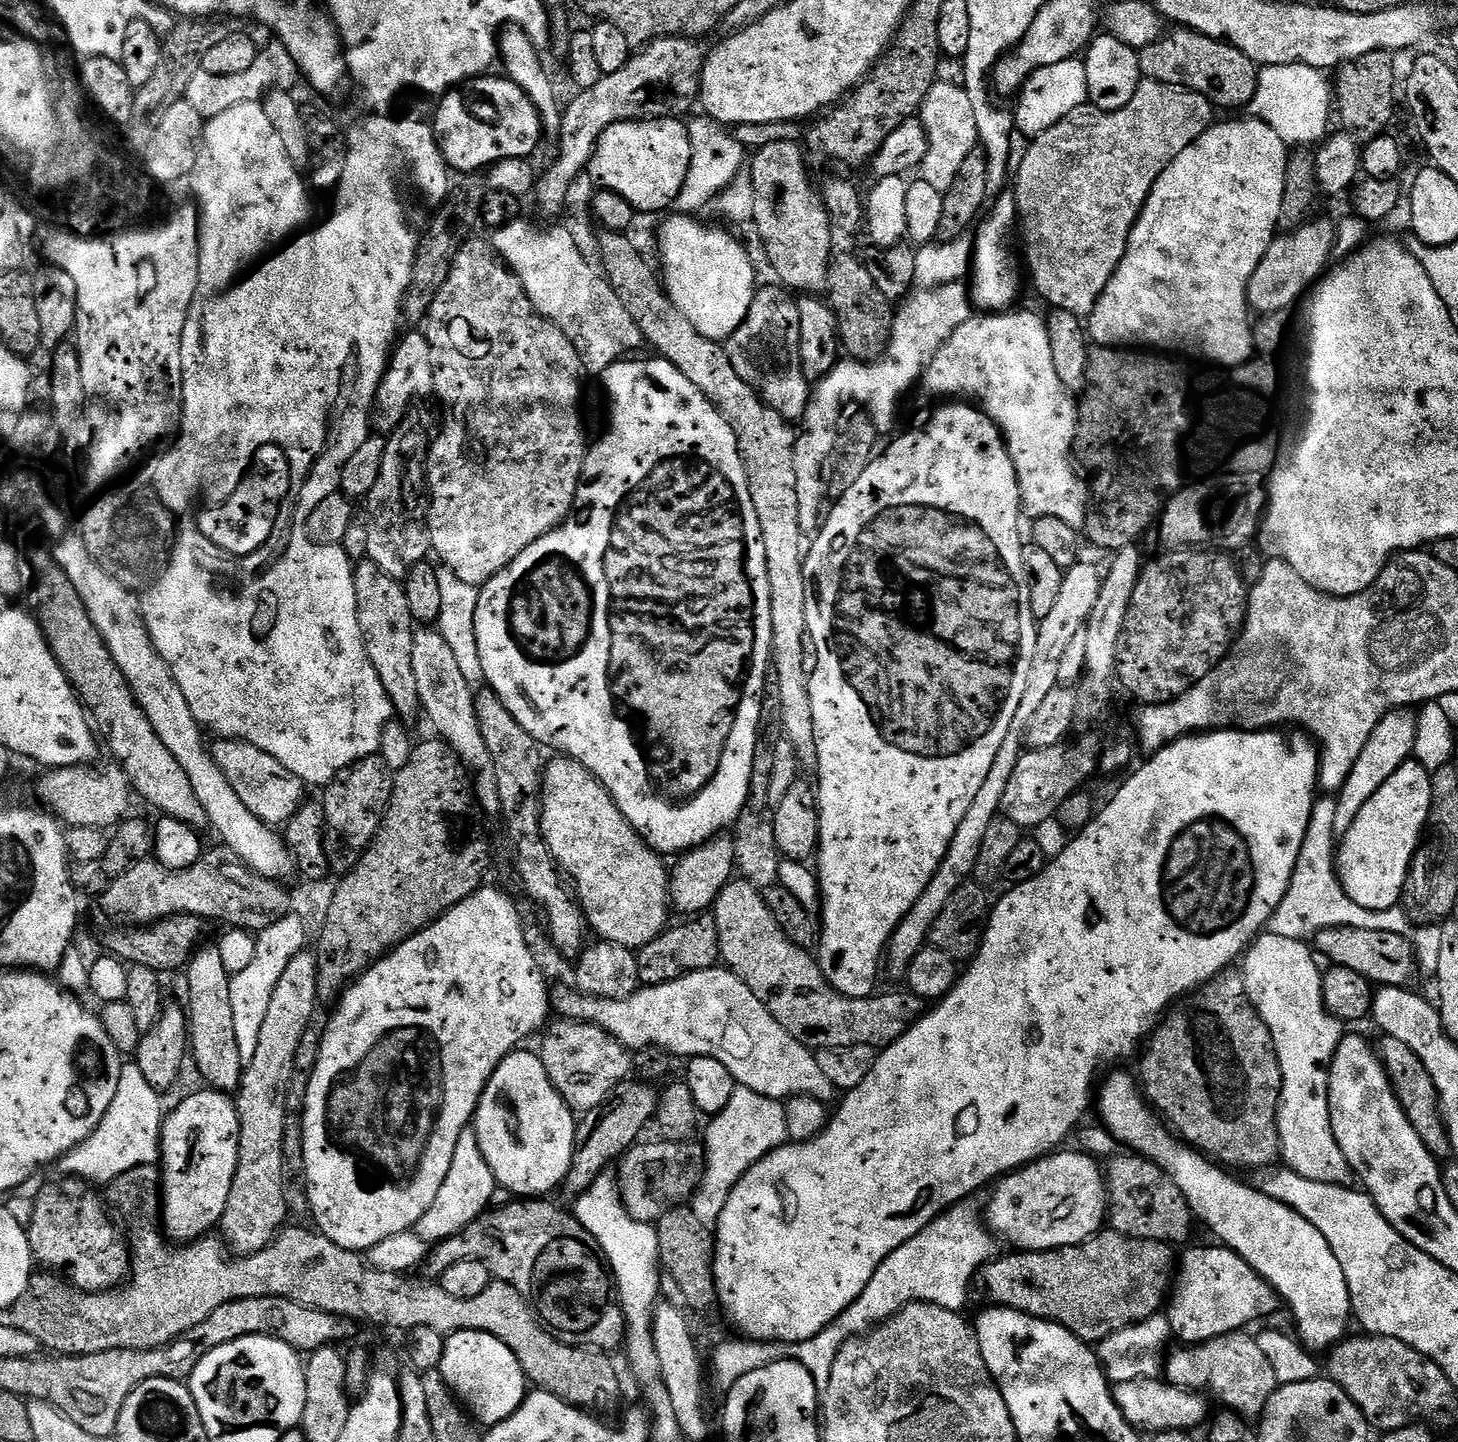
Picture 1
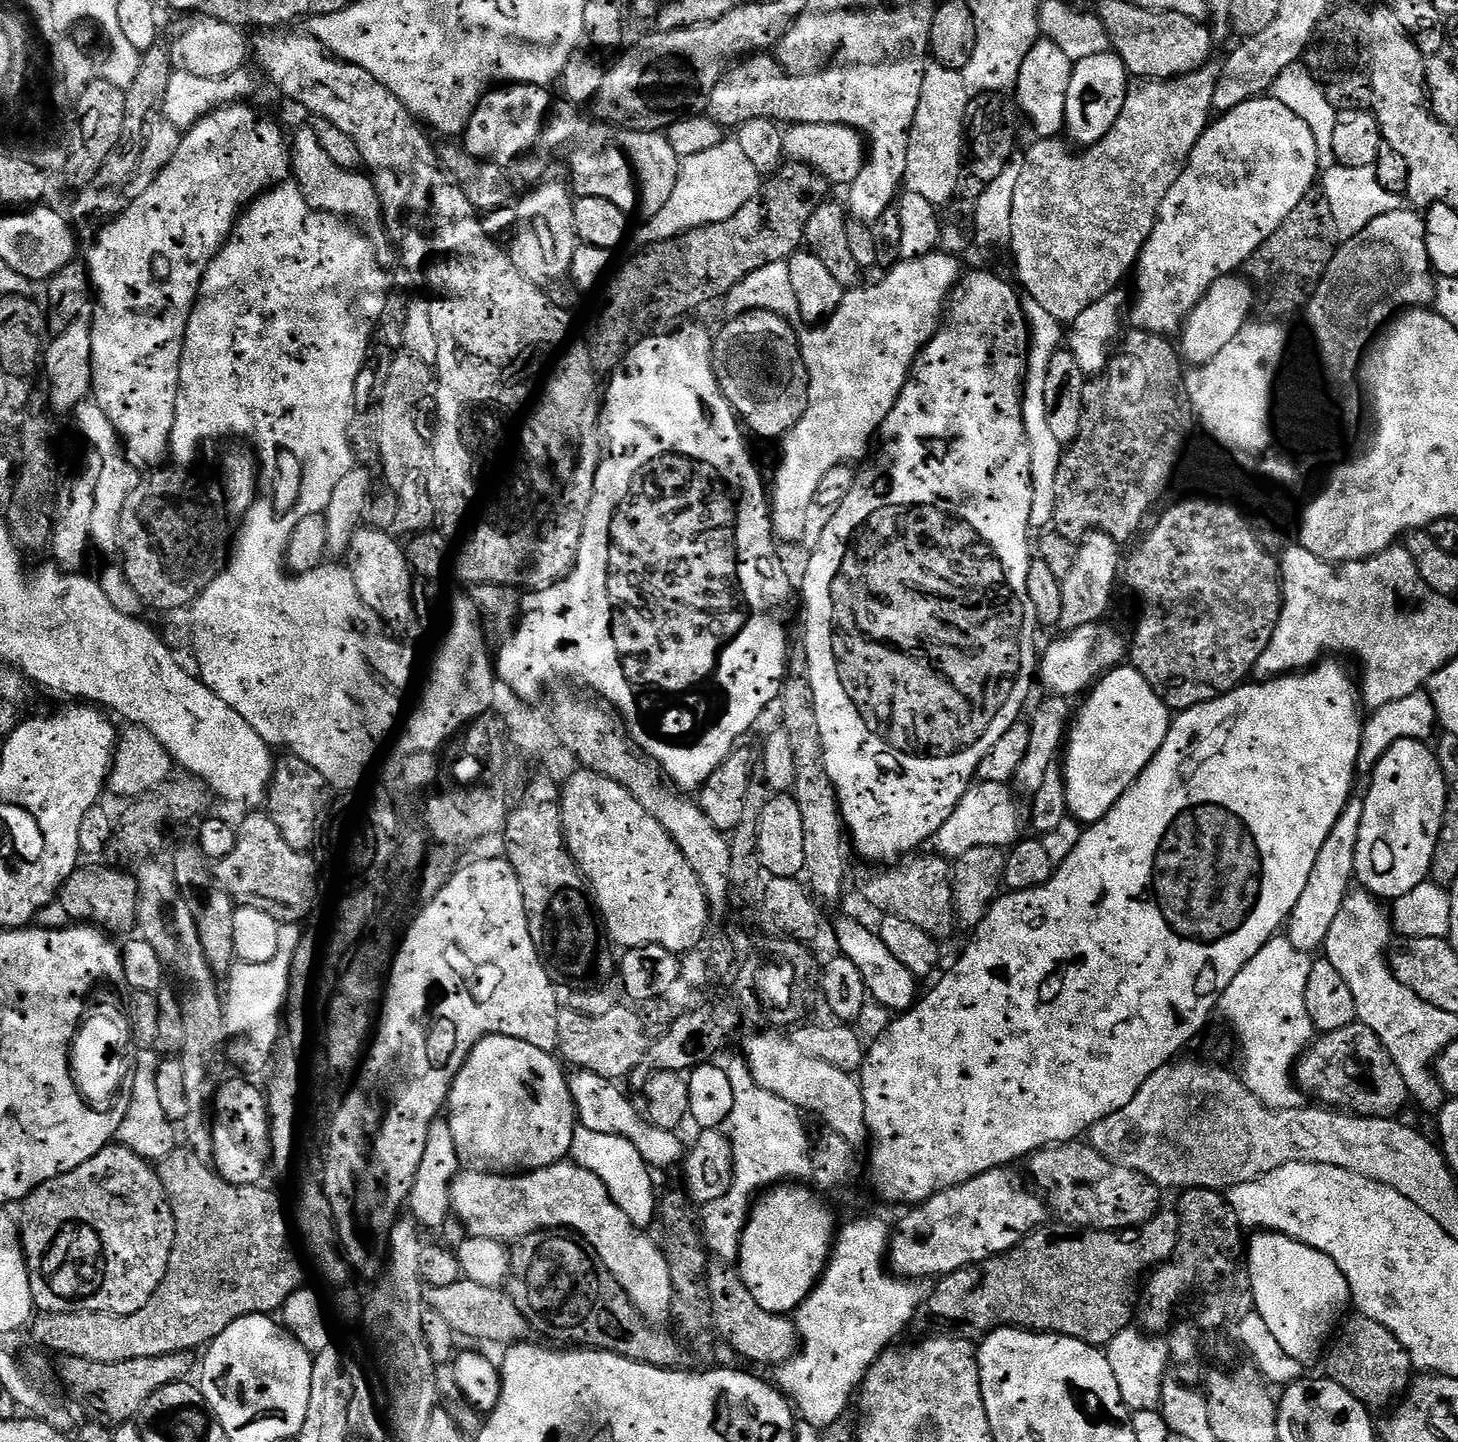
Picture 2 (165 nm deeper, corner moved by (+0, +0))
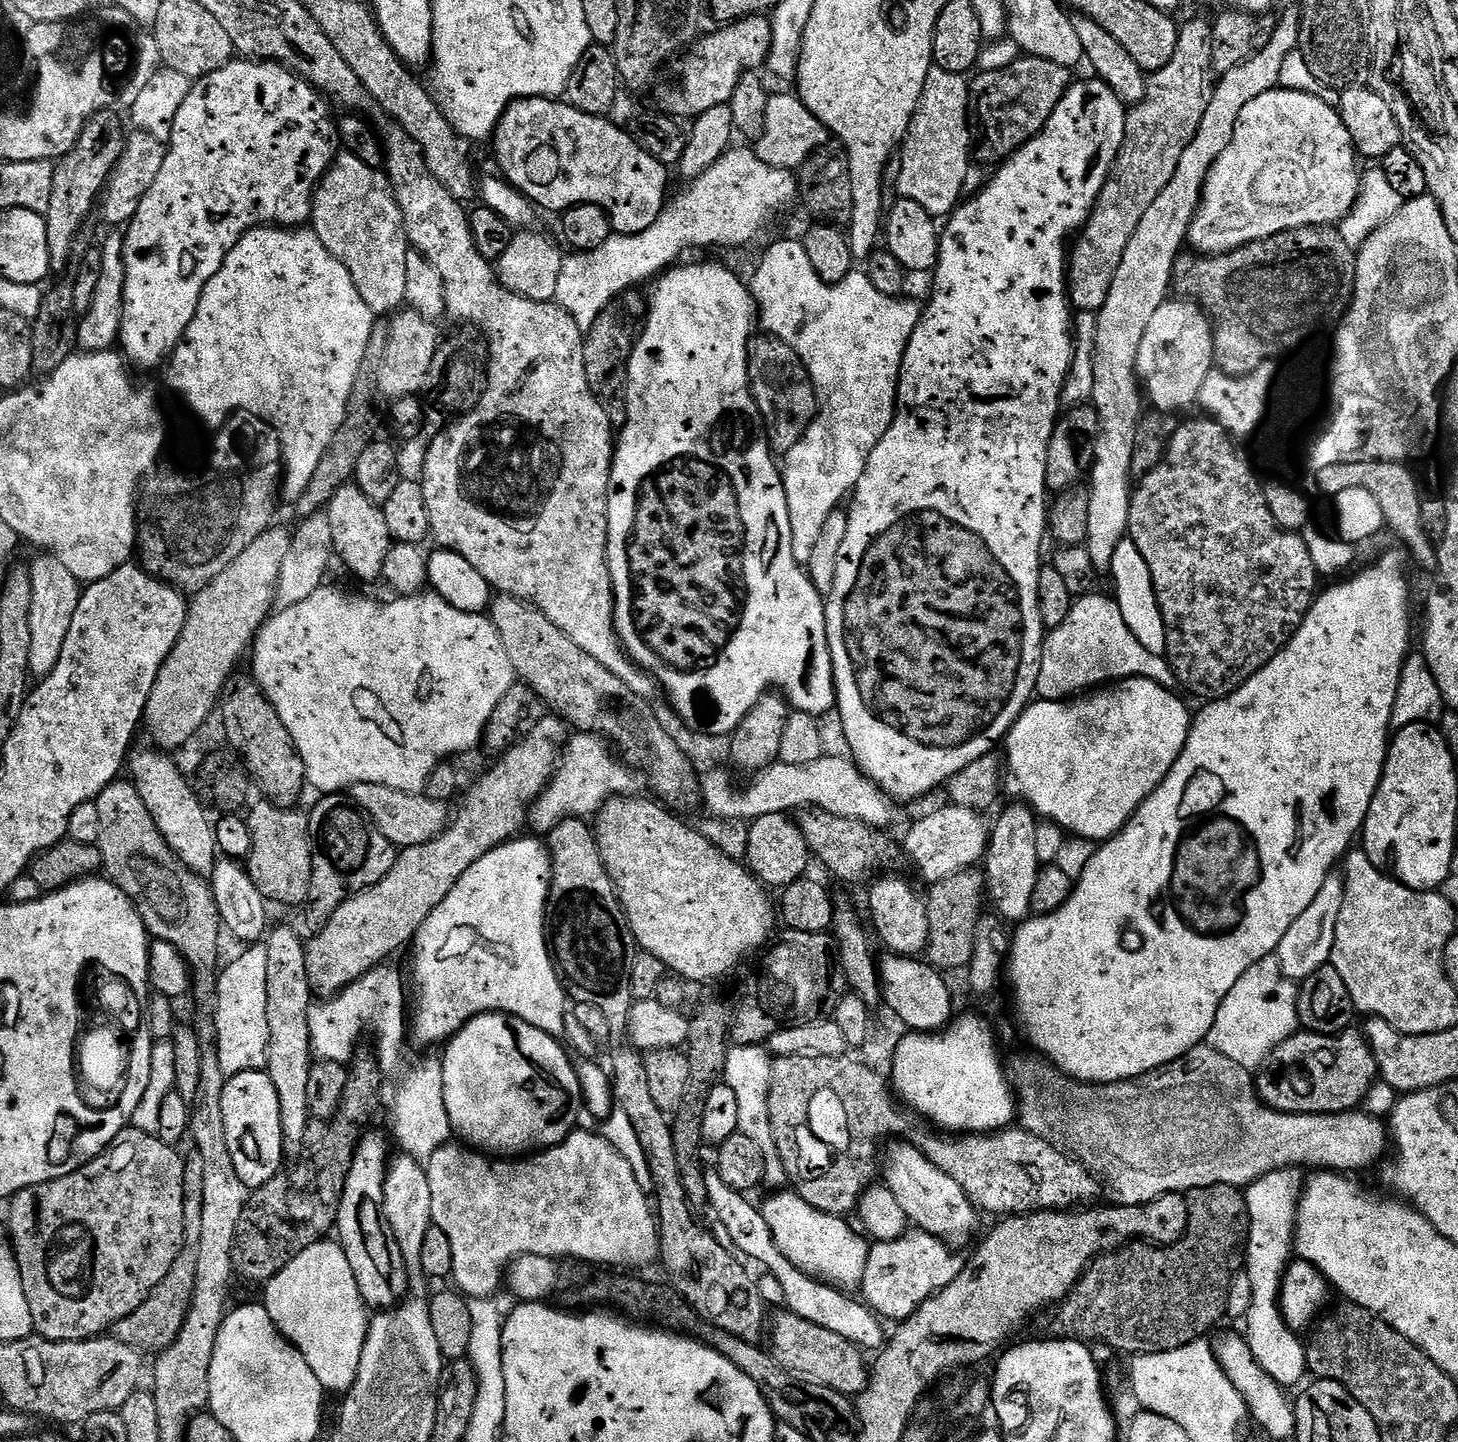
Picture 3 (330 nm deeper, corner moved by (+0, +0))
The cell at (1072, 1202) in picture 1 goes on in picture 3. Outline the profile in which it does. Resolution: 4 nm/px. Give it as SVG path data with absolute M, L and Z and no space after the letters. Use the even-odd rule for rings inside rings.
M908 1230L897 1240L876 1242L868 1249L868 1261L862 1285L863 1299L873 1312L885 1321L899 1322L910 1318L936 1292L941 1292L954 1278L958 1278L962 1267L953 1249L945 1241L929 1232Z

